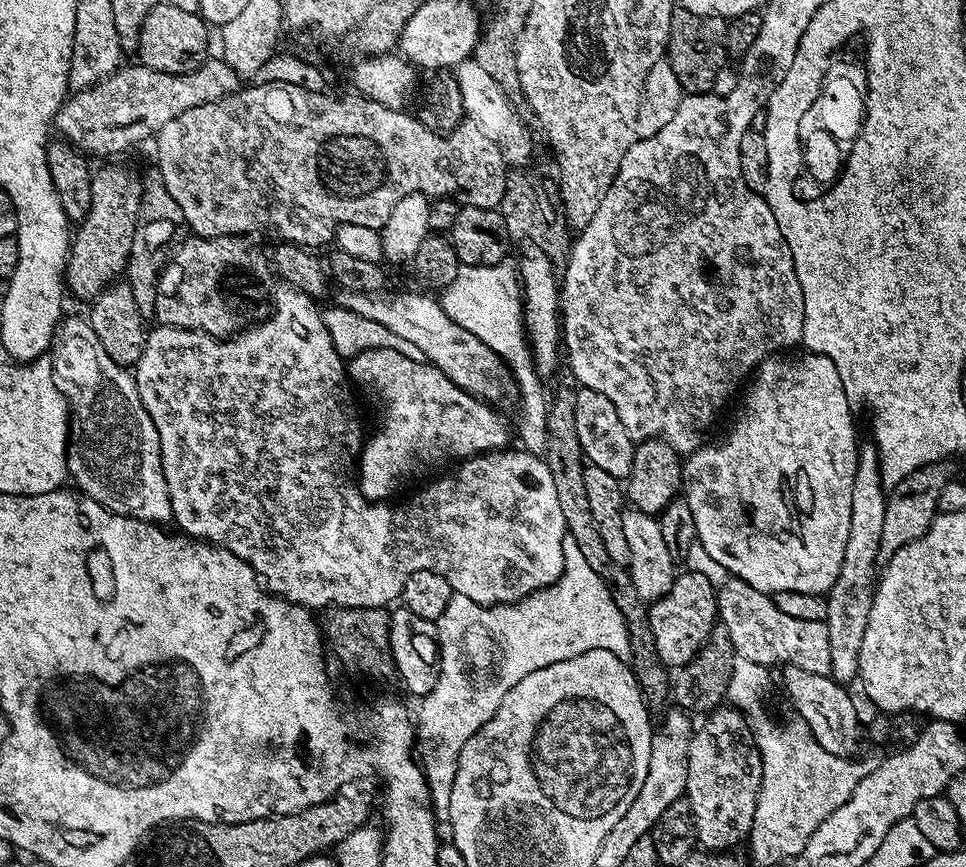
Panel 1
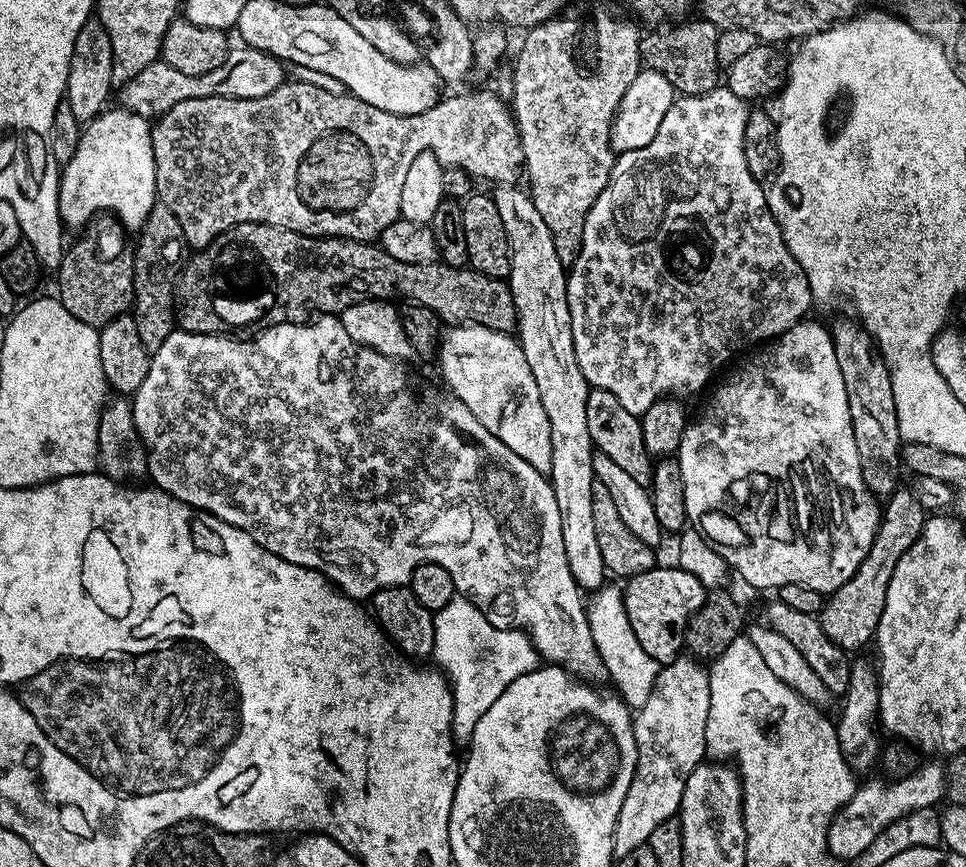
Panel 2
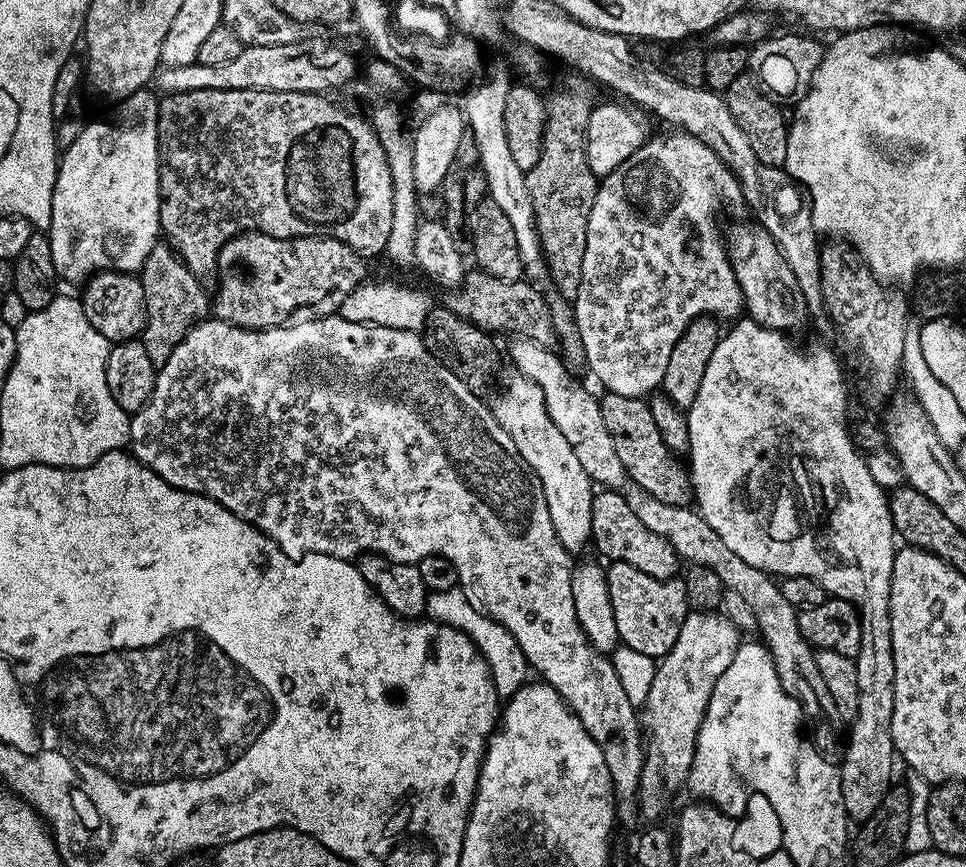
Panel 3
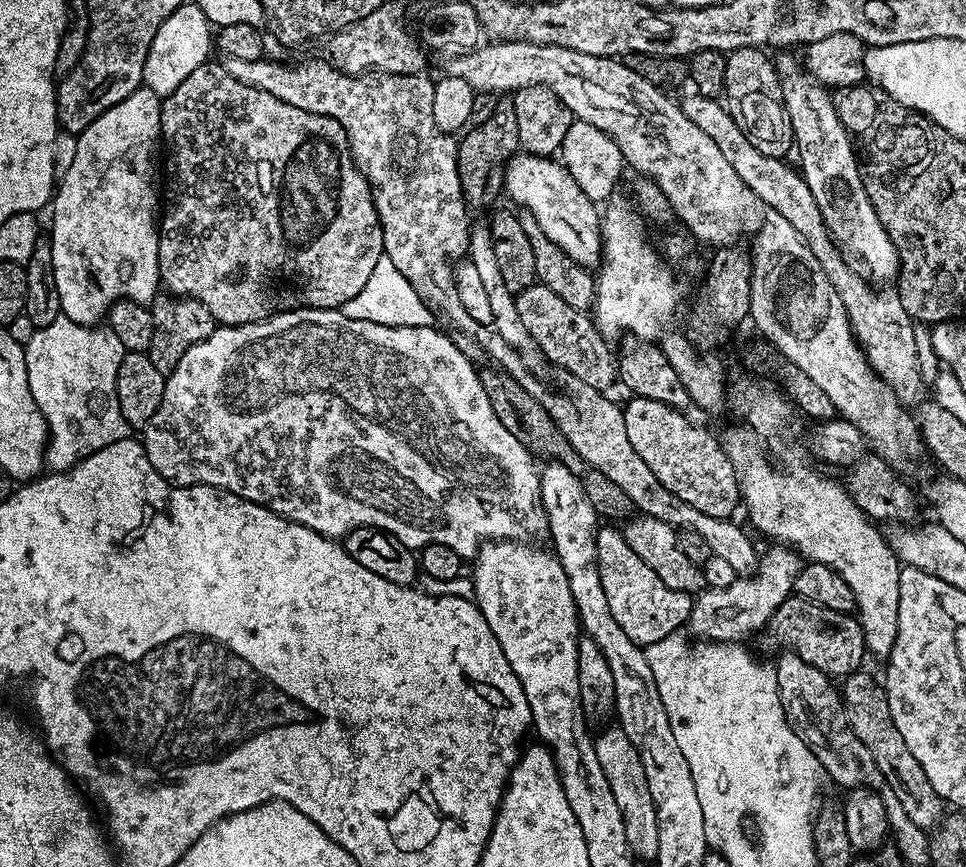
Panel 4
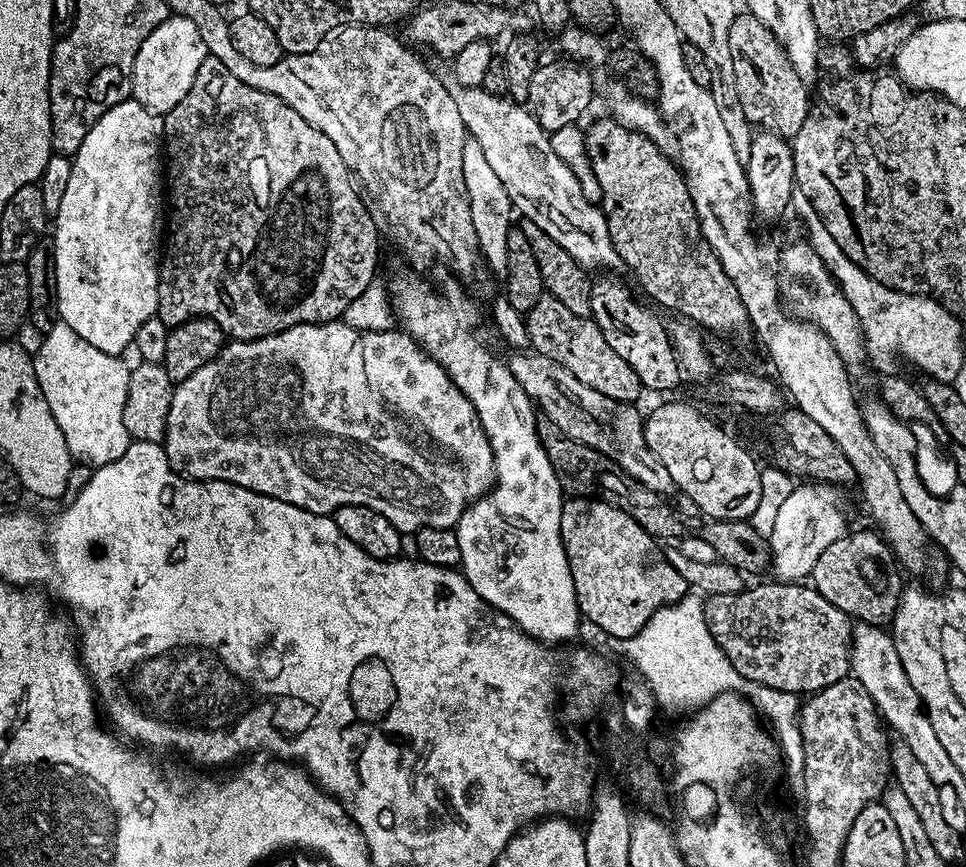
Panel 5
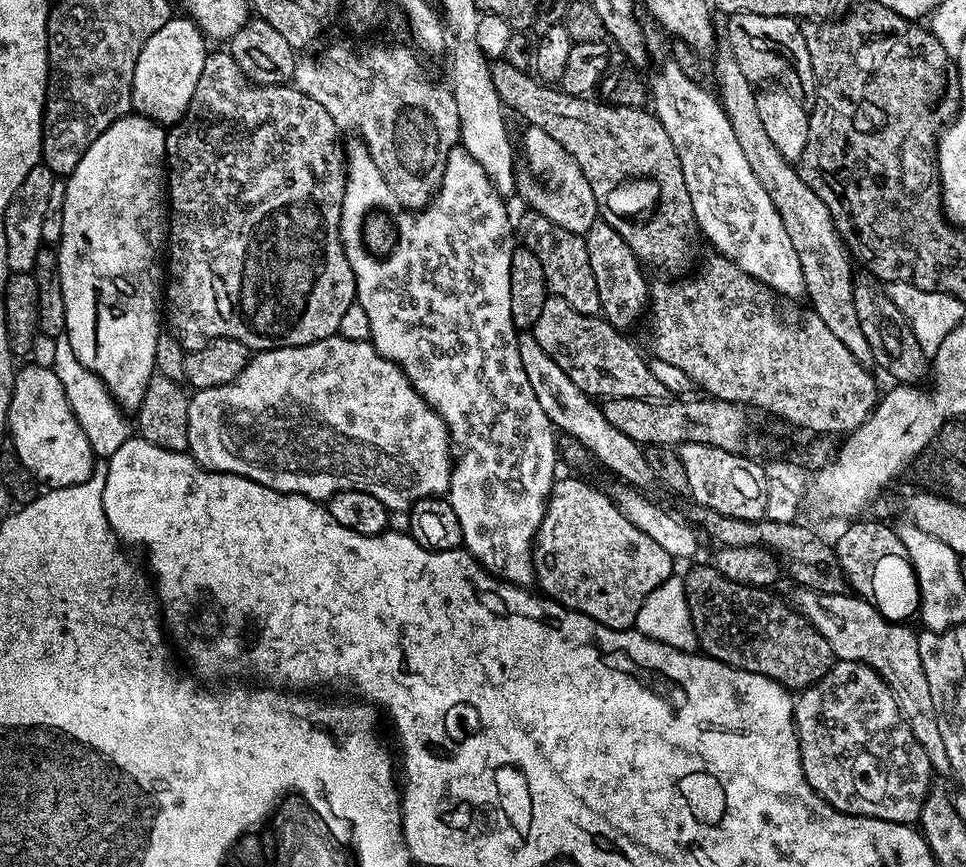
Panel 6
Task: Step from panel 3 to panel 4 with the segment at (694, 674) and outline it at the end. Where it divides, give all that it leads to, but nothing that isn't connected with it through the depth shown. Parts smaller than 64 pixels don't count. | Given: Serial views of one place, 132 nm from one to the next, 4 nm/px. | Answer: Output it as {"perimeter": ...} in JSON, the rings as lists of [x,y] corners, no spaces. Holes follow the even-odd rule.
{"perimeter":[[[772,546],[768,553],[758,560],[758,571],[753,580],[738,578],[725,589],[705,587],[692,602],[690,617],[691,635],[708,642],[740,642],[743,636],[756,632],[767,625],[782,606],[782,602],[793,595],[796,576],[800,573],[802,560],[791,547]]]}

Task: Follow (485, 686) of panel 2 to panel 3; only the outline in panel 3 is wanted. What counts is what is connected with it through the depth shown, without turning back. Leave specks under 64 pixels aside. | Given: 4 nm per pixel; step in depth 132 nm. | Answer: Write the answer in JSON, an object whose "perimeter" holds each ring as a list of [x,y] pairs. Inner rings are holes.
{"perimeter":[[[458,586],[450,590],[428,593],[427,615],[437,624],[445,624],[464,632],[475,642],[482,658],[488,663],[492,681],[496,687],[496,695],[501,698],[511,698],[516,691],[529,679],[528,660],[522,654],[518,642],[498,622],[489,616],[483,616],[474,606],[470,606],[470,598]]]}

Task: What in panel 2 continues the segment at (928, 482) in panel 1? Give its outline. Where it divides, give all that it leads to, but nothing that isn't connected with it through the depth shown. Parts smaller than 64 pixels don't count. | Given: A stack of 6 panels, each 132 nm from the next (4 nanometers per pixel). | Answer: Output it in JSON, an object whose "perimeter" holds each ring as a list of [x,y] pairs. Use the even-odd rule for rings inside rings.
{"perimeter":[[[897,487],[883,501],[880,525],[874,534],[870,554],[860,569],[838,591],[825,599],[824,607],[818,613],[822,630],[826,630],[826,638],[830,638],[830,642],[849,654],[855,653],[855,648],[864,648],[867,644],[869,647],[873,643],[882,610],[886,606],[886,590],[890,586],[894,566],[898,566],[900,556],[906,554],[906,550],[910,550],[912,543],[920,537],[925,519],[926,509],[920,505],[920,499],[911,487]]]}

